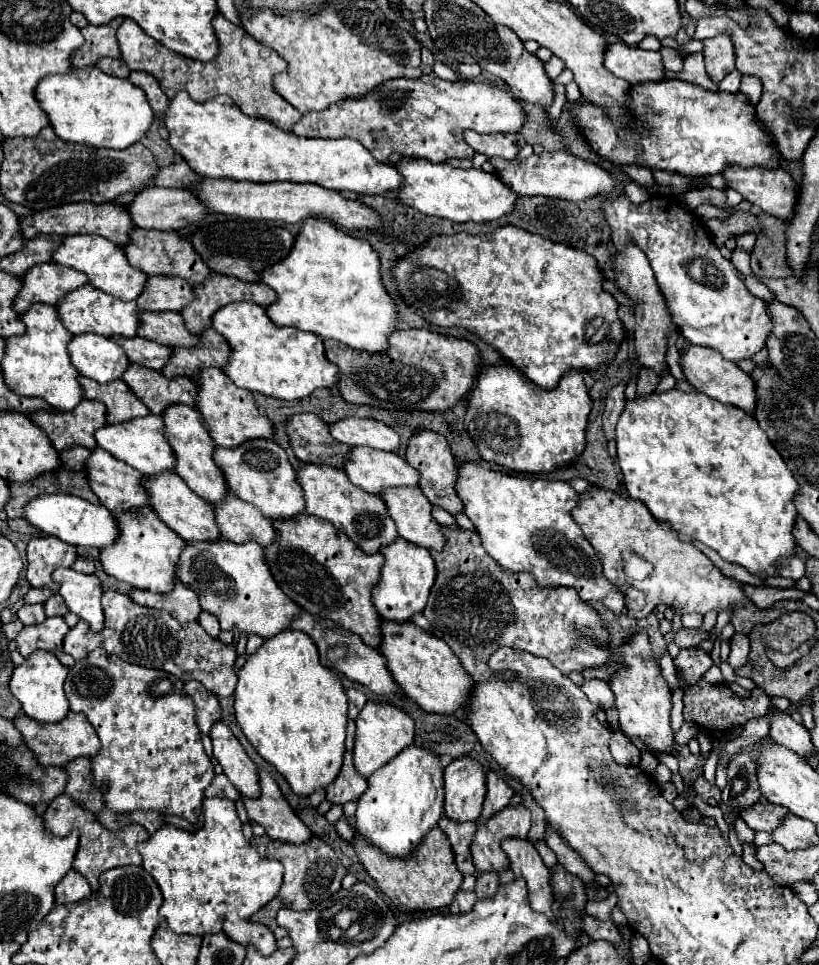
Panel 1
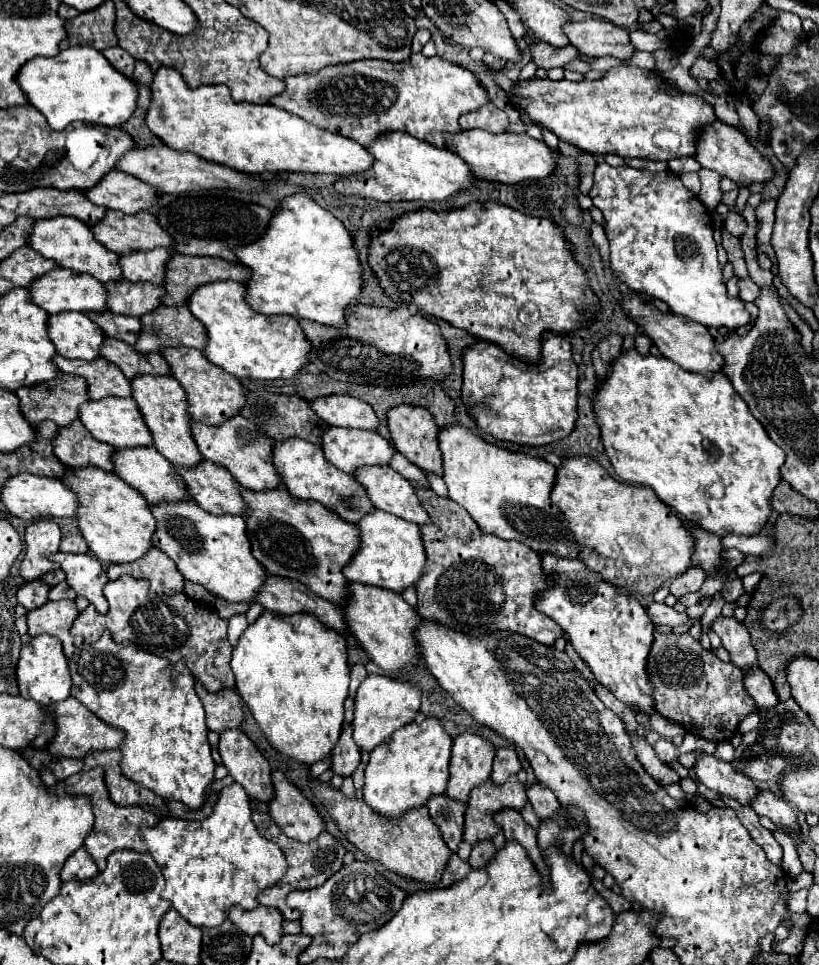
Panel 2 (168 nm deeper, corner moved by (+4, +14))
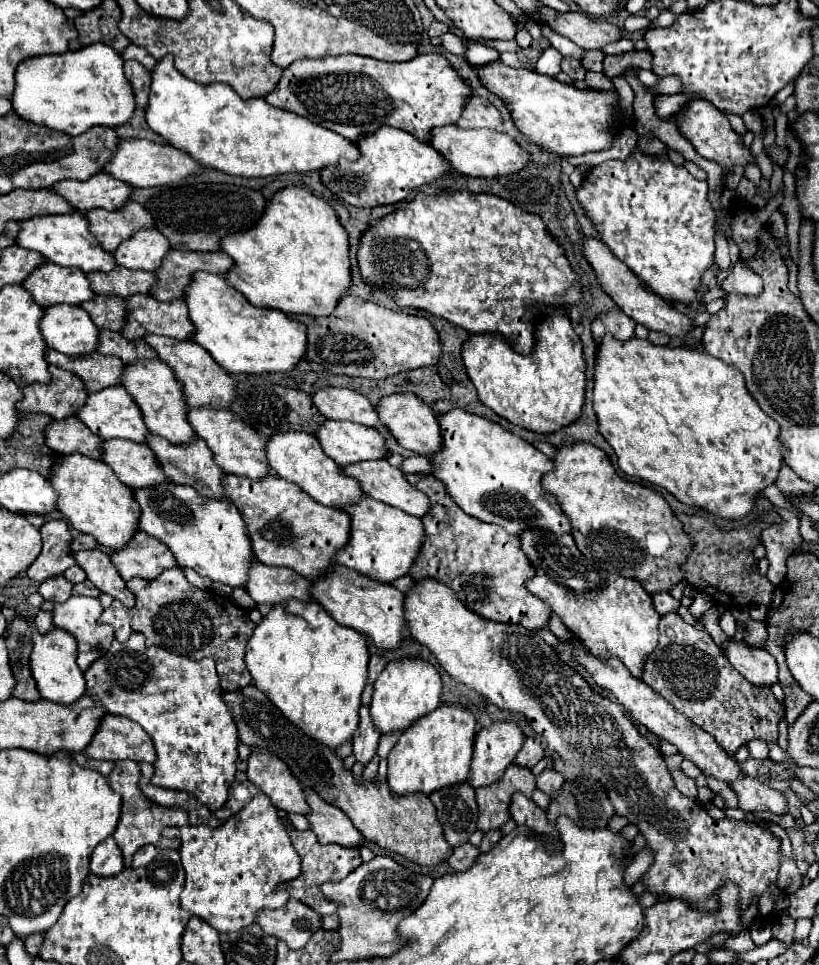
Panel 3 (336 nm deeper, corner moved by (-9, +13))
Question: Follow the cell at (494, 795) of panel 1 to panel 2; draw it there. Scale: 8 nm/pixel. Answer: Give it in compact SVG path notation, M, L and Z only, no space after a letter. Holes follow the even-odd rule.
M509 747L497 749L497 755L493 761L493 775L491 775L493 783L505 783L511 775L517 775L519 769L521 769L521 763L515 749L509 749Z

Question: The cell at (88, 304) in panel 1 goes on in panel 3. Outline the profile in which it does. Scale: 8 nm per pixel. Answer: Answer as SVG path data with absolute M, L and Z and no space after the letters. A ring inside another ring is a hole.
M52 262L38 266L22 286L42 308L56 304L80 306L82 302L94 298L86 272L78 268L64 268Z

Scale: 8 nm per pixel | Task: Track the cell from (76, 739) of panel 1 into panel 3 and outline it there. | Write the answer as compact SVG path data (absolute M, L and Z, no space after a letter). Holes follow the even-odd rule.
M106 714L100 720L100 726L82 750L88 758L96 760L136 760L136 762L154 762L156 752L150 736L132 720L124 716Z

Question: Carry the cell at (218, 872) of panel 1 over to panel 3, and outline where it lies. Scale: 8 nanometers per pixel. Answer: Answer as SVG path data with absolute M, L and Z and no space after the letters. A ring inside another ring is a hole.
M258 792L238 814L230 816L218 828L184 826L178 832L180 832L178 852L180 852L184 872L186 872L186 884L180 894L180 904L192 916L206 920L214 930L236 932L240 928L246 928L254 922L258 910L282 907L290 899L287 888L280 884L298 878L300 858L286 834L286 828L278 820L276 808L266 798L266 794Z

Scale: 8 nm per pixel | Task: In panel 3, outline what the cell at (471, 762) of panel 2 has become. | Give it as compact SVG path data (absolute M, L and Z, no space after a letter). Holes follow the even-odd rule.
M496 722L490 728L482 728L474 740L474 758L466 782L482 788L502 778L522 748L522 742L522 730L514 722Z

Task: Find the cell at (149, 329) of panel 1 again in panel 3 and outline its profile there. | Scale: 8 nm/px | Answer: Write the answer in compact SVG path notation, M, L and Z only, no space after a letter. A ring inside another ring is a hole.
M116 266L112 272L90 272L88 280L96 294L106 296L120 296L130 298L134 294L150 294L152 286L156 284L156 274L142 272L142 270L128 270Z

